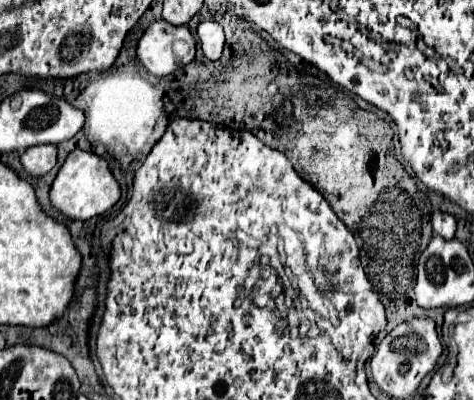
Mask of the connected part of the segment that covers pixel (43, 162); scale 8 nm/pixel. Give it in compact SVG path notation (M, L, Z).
M35 145L21 155L23 169L33 177L41 177L49 173L55 167L55 163L57 163L55 145Z

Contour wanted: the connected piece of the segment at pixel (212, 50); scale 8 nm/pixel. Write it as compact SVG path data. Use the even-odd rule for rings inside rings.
M201 21L197 27L197 35L201 41L201 49L205 53L207 59L215 61L221 57L223 45L225 45L225 35L223 35L223 27L215 21Z

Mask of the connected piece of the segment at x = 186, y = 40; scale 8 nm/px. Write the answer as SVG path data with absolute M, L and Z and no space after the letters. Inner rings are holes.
M167 21L153 23L137 45L137 59L155 77L167 77L191 63L195 39L187 25L175 27ZM179 61L179 65L177 65Z

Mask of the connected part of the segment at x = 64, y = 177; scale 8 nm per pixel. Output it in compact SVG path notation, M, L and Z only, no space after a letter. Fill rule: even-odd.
M75 149L67 155L49 191L53 209L61 211L69 219L81 219L81 221L109 211L119 201L119 195L121 195L119 183L115 181L107 161L103 157L97 157L95 153L81 149Z

